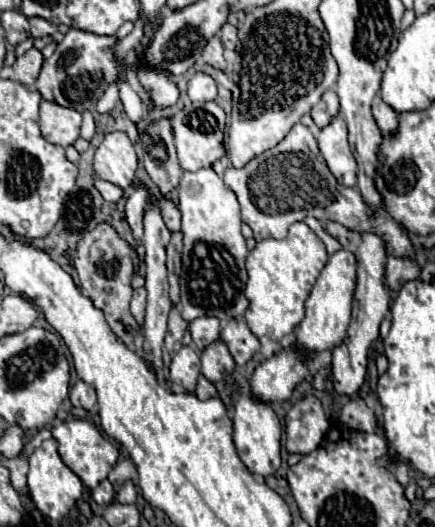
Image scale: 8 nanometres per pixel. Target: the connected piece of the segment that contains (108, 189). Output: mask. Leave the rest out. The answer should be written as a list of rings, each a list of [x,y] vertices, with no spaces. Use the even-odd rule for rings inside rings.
[[[95,175],[95,185],[97,185],[97,191],[101,193],[101,197],[103,197],[105,201],[117,203],[117,201],[123,197],[123,191],[121,191],[117,185],[113,185],[113,183],[109,183],[109,181],[103,181],[103,179],[99,179],[97,175]]]

